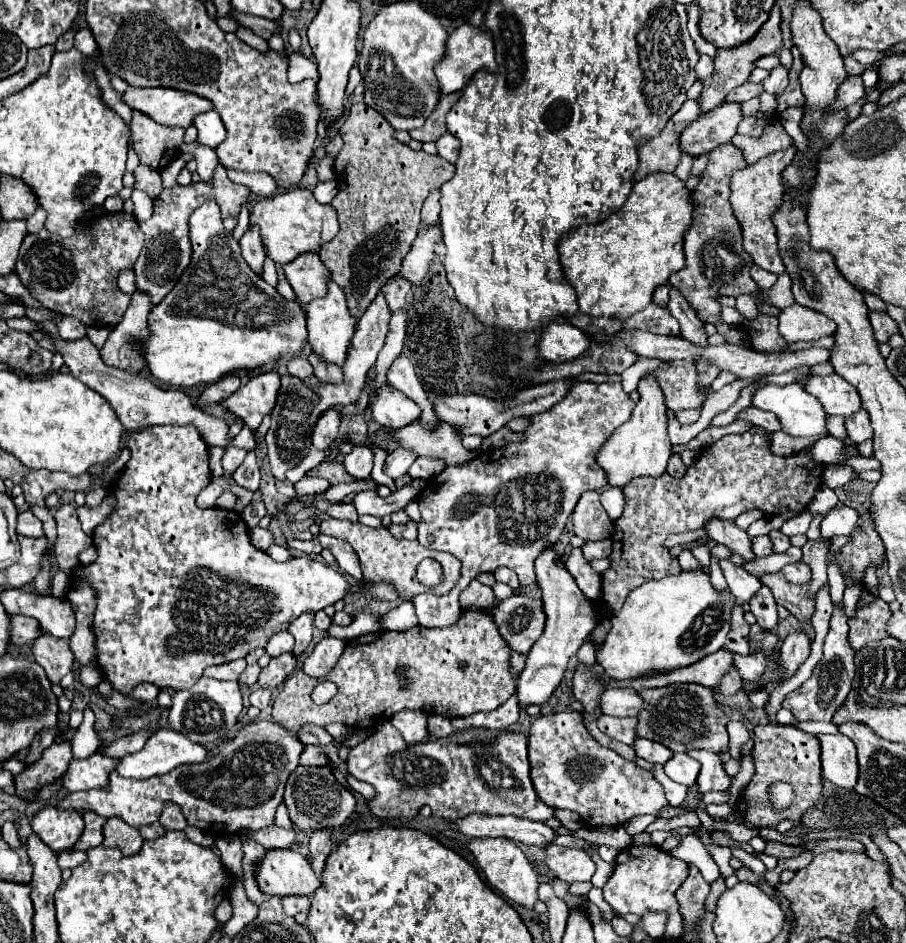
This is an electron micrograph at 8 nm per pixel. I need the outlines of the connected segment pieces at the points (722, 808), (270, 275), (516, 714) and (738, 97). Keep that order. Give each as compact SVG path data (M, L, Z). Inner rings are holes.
M722 803L722 805L708 805L706 807L708 815L710 817L716 817L716 819L726 819L730 813L732 813L732 807L728 803Z
M268 256L265 257L263 265L262 278L273 287L277 287L278 284L278 274L275 267L275 262Z
M512 695L504 705L500 705L498 709L494 709L490 713L474 713L468 717L454 717L452 725L454 727L476 725L476 727L490 727L500 733L510 733L512 725L516 725L518 719L520 719L520 707L518 707L516 695Z
M744 83L740 87L736 87L734 91L730 91L730 95L726 97L726 101L736 101L736 103L744 103L750 101L754 97L758 97L764 91L762 83Z

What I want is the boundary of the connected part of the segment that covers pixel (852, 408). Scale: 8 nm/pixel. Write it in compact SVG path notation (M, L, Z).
M836 373L826 375L826 377L810 375L806 391L822 403L828 415L850 417L862 409L856 387L850 385L846 379L842 379Z

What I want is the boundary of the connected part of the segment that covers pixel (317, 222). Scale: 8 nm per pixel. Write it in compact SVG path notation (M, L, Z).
M290 189L274 197L260 199L250 213L250 225L260 225L262 241L276 263L290 263L302 253L318 253L324 243L338 235L338 219L332 205L316 201L310 189Z

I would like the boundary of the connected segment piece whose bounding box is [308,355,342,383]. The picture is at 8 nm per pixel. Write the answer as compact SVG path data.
M310 355L308 361L316 367L314 373L320 381L324 381L324 383L340 383L342 381L342 369L338 365L322 365L318 361L318 357L314 357L314 355Z

